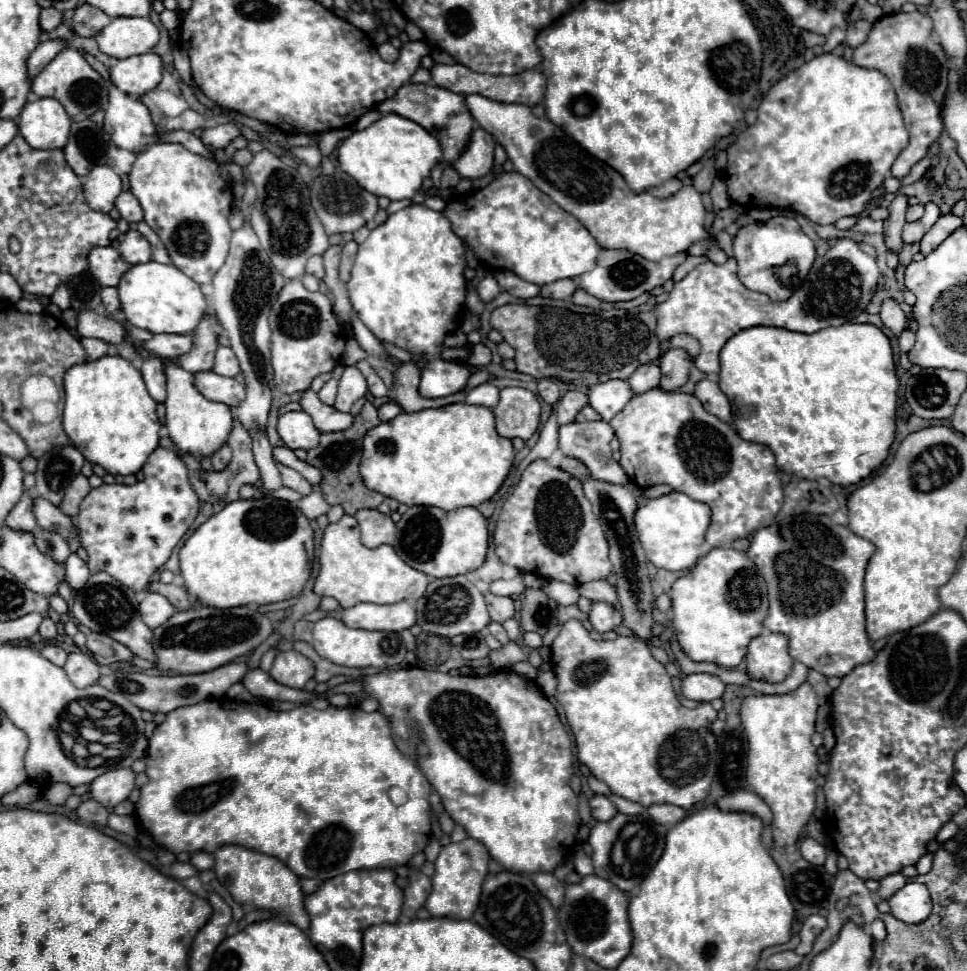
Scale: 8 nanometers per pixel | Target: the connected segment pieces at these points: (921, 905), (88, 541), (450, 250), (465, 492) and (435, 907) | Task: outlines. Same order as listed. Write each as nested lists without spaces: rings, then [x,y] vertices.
[[[909,881],[903,889],[899,889],[891,899],[891,915],[895,915],[899,921],[915,925],[929,917],[931,913],[931,897],[925,885]]]
[[[157,447],[145,463],[143,481],[137,481],[133,487],[103,483],[101,487],[91,489],[91,493],[81,503],[81,511],[77,515],[75,525],[81,531],[81,543],[89,555],[87,565],[91,573],[107,571],[111,577],[117,577],[117,581],[121,581],[125,587],[141,591],[151,583],[151,575],[171,557],[173,547],[187,533],[187,529],[197,517],[197,511],[199,511],[199,499],[191,489],[185,463],[173,451]]]
[[[409,205],[407,209],[389,215],[389,219],[375,227],[359,245],[347,291],[355,313],[379,341],[405,349],[411,355],[423,355],[443,347],[445,337],[457,327],[457,313],[463,309],[467,289],[463,269],[465,245],[453,233],[449,219],[425,205]]]
[[[453,403],[439,409],[423,409],[415,413],[401,411],[395,419],[379,423],[377,427],[369,429],[369,433],[363,439],[359,473],[369,489],[385,497],[391,497],[407,507],[425,505],[451,511],[465,505],[479,507],[483,501],[489,501],[503,485],[513,465],[513,457],[515,449],[509,439],[497,435],[495,415],[489,407]]]
[[[471,837],[459,843],[445,845],[435,861],[433,891],[425,901],[425,909],[433,917],[471,919],[479,903],[483,881],[487,877],[487,863],[489,863],[489,851],[485,849],[485,845],[481,845],[479,841],[473,841]]]

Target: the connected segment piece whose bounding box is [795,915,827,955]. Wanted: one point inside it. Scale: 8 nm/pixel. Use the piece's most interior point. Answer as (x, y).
(814, 925)

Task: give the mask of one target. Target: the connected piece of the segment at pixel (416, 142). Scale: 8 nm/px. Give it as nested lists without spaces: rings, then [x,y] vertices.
[[[395,113],[383,115],[363,131],[355,131],[339,145],[337,155],[339,167],[363,189],[377,197],[389,197],[391,201],[411,199],[421,187],[423,179],[427,179],[431,169],[439,163],[439,157],[441,147],[437,145],[437,139],[417,123]]]

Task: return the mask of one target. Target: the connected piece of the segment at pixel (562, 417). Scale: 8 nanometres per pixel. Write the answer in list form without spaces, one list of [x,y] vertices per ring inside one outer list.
[[[567,391],[555,405],[555,415],[559,425],[575,421],[575,415],[587,405],[587,395],[583,391]]]

